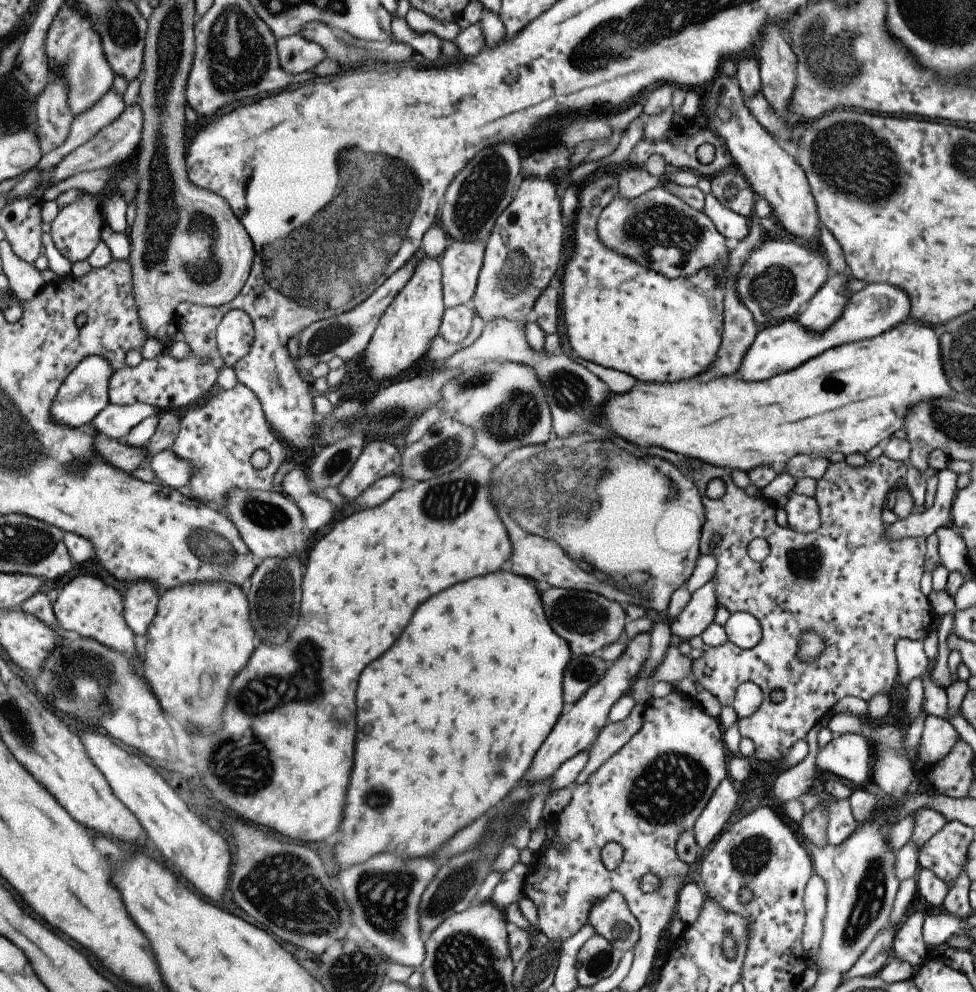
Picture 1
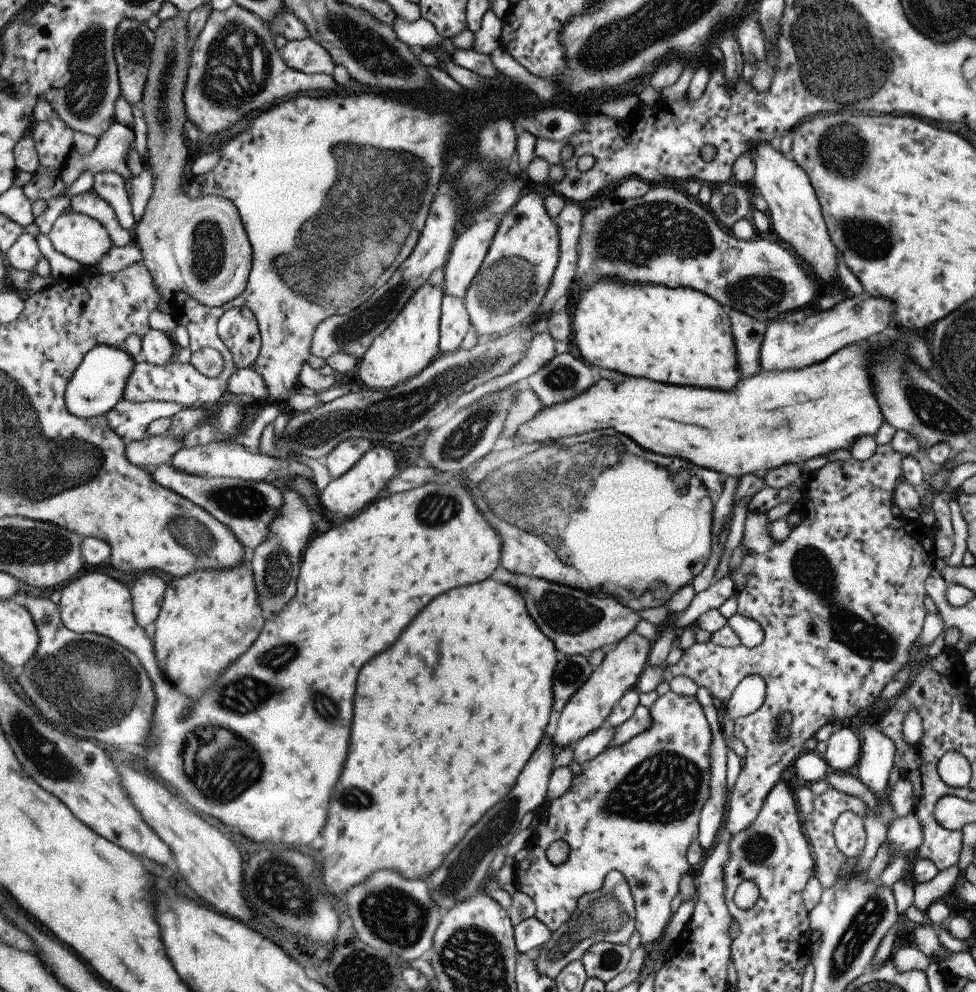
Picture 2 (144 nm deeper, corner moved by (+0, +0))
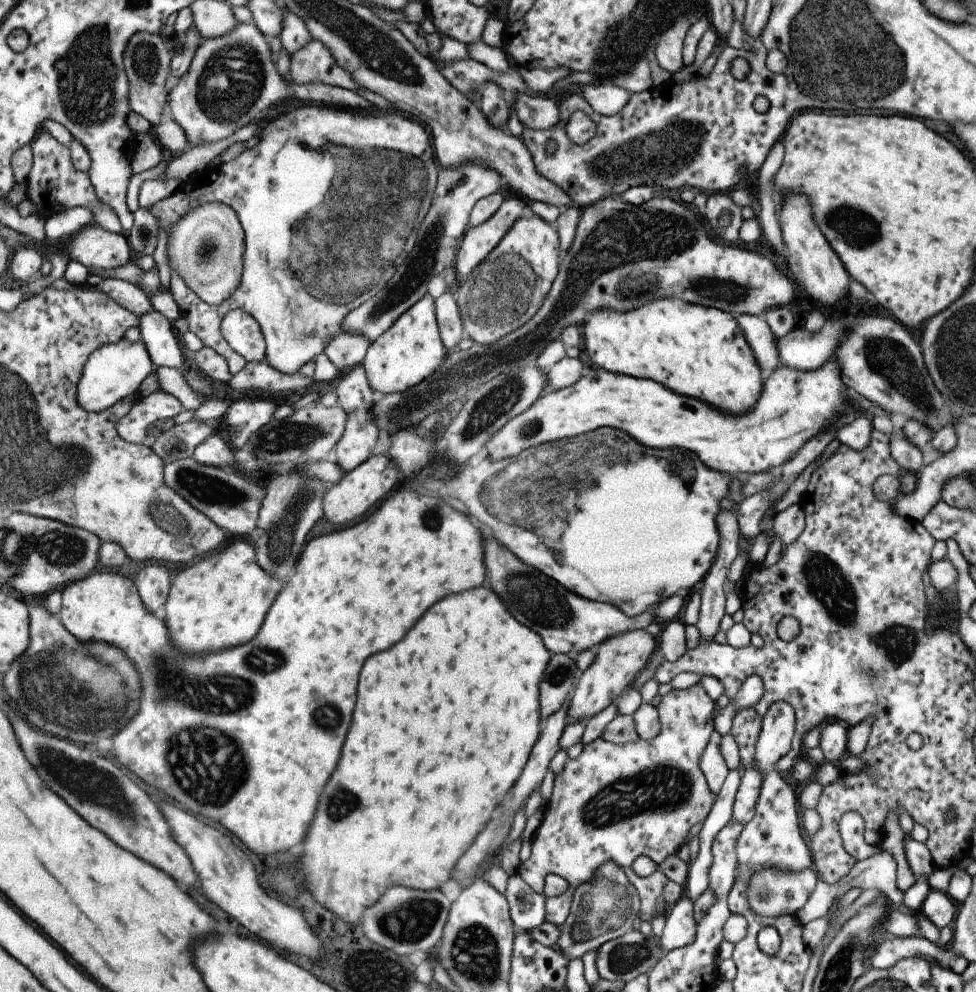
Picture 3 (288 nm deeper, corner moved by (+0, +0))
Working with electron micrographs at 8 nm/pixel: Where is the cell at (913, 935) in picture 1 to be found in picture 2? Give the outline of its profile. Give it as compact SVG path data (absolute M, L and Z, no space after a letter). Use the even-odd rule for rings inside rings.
M949 866L945 870L941 870L933 880L929 882L921 882L917 884L915 882L915 898L913 898L913 904L925 914L929 904L931 902L937 902L943 894L951 892L957 878L959 878L959 866Z

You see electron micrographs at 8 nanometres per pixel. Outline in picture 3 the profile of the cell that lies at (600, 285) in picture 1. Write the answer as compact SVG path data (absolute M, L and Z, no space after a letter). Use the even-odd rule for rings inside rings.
M655 300L633 312L601 310L589 316L583 328L583 346L587 356L599 370L607 370L621 376L633 376L639 380L653 380L681 396L705 400L711 408L727 414L745 414L757 402L761 394L759 364L745 340L737 320L723 310L685 304L681 300Z

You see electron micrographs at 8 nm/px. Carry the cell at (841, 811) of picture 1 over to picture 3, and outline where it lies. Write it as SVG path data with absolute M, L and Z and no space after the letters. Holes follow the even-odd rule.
M845 812L839 818L839 836L843 842L843 850L857 862L863 862L881 852L879 846L867 844L863 834L865 834L865 820L857 812Z

